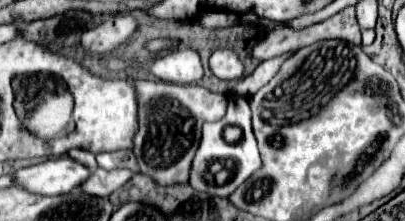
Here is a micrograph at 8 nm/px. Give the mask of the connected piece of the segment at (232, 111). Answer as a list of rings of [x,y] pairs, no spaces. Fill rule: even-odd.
[[[229,95],[227,115],[217,123],[203,125],[201,145],[197,149],[197,155],[195,155],[195,161],[191,167],[191,185],[209,195],[229,197],[237,189],[237,185],[241,185],[247,177],[251,177],[259,167],[261,167],[261,157],[259,157],[259,149],[257,149],[257,139],[251,129],[249,101],[243,101],[243,97]],[[229,125],[235,125],[241,129],[241,139],[235,143],[227,143],[223,137],[223,131]]]

